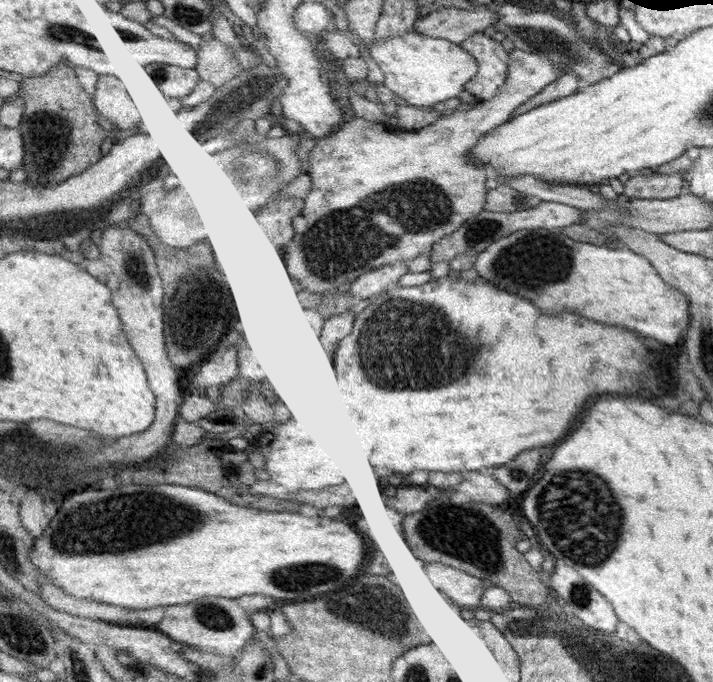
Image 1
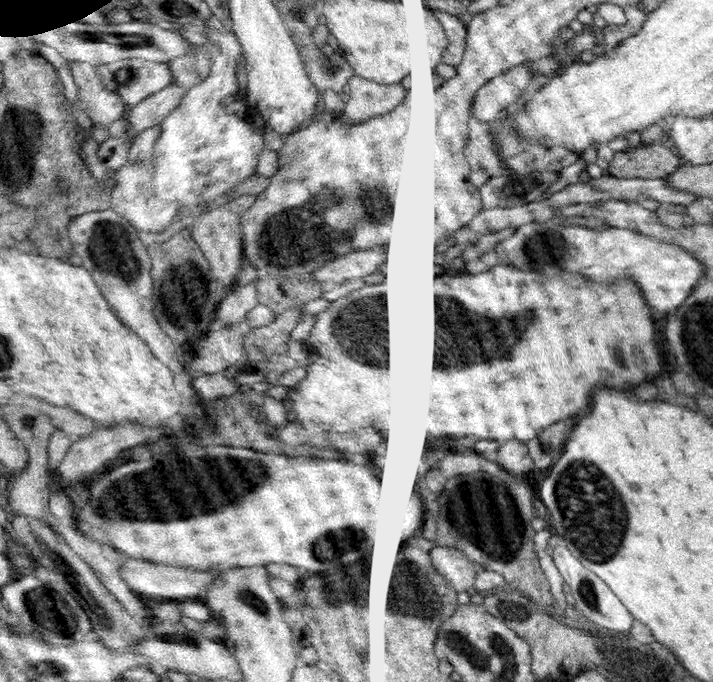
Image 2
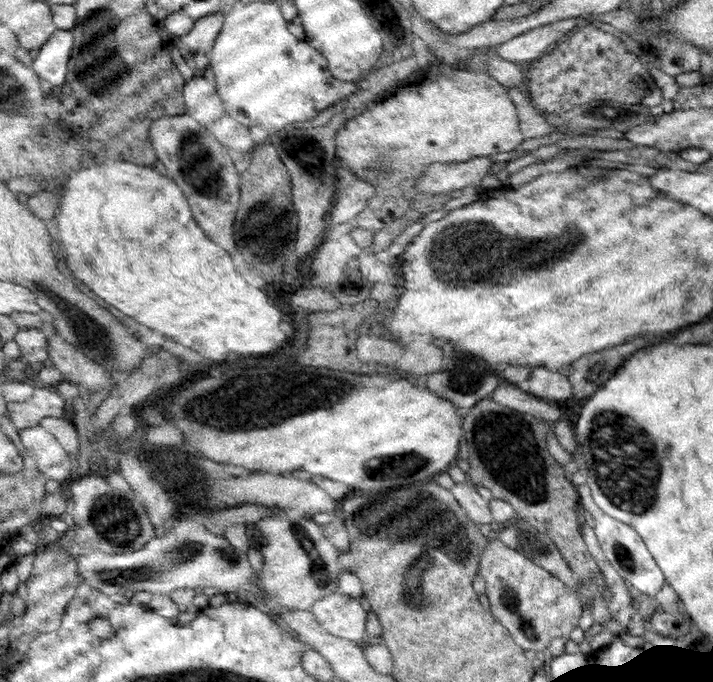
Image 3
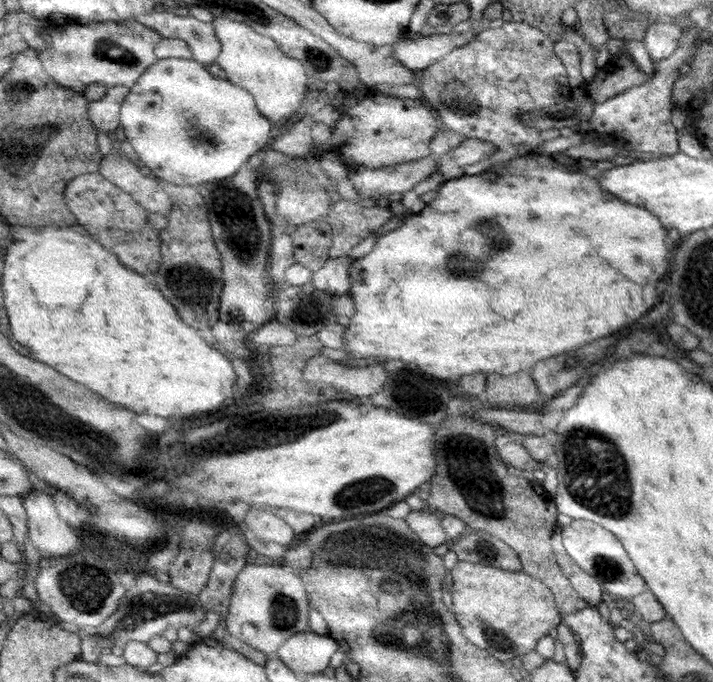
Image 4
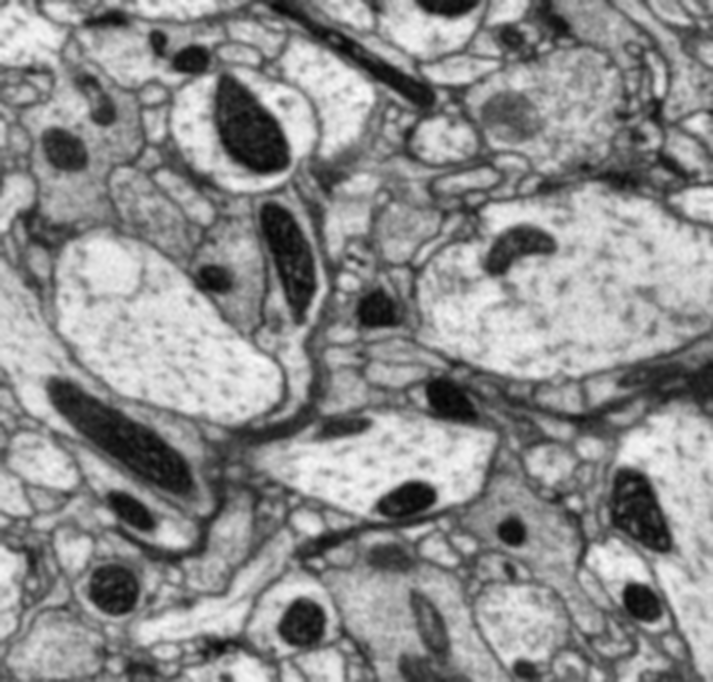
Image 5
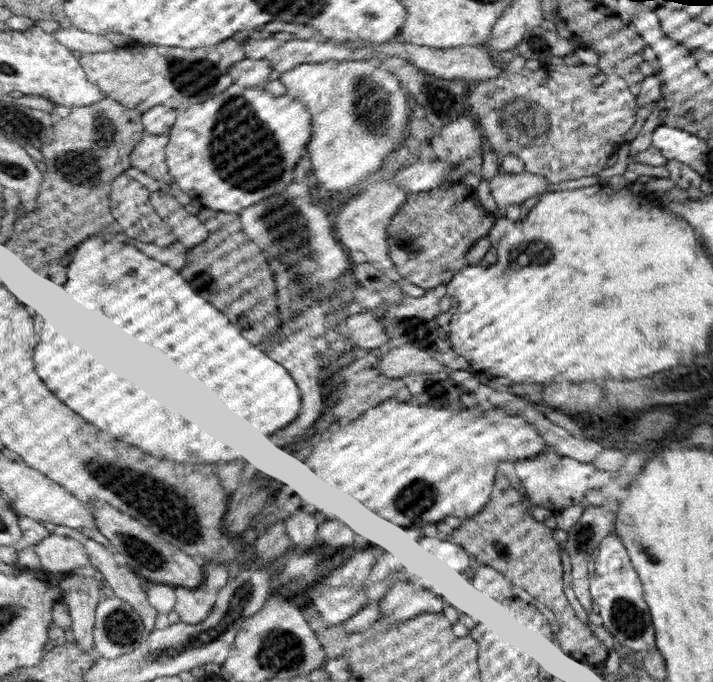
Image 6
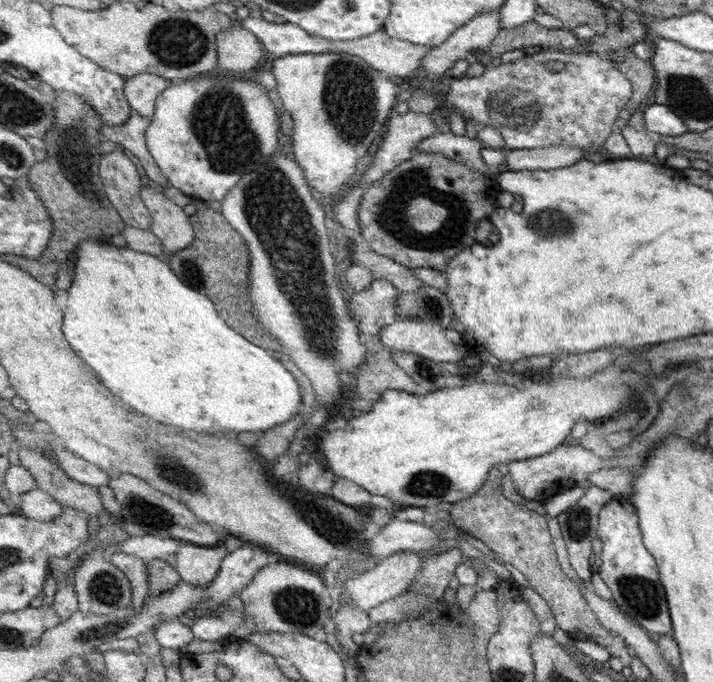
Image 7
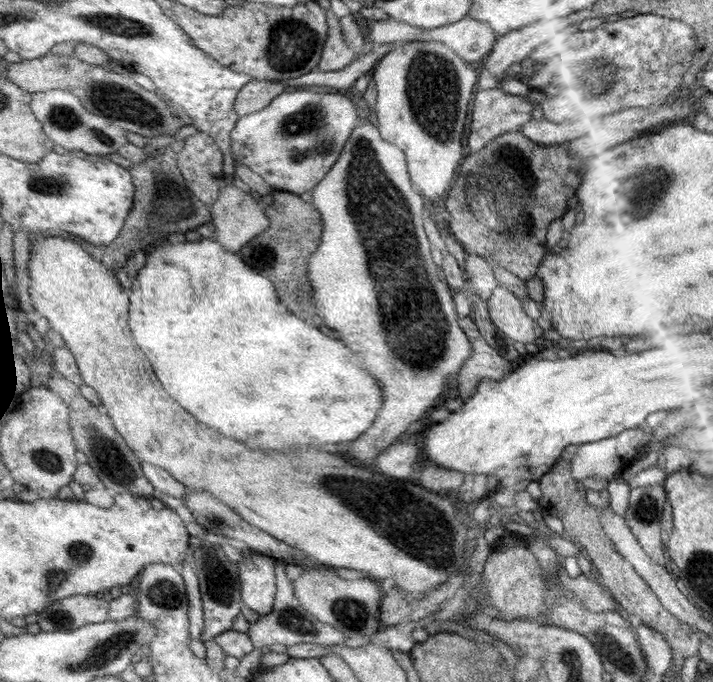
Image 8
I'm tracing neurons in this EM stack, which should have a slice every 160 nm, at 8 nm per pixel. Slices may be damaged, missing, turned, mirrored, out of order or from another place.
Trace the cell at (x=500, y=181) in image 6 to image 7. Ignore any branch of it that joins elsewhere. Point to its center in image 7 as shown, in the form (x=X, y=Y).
(x=555, y=158)

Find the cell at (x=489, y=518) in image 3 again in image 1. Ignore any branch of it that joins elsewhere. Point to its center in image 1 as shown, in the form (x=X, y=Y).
(x=468, y=590)

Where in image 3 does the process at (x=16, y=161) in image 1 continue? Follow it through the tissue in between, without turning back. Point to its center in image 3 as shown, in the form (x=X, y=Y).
(x=53, y=65)

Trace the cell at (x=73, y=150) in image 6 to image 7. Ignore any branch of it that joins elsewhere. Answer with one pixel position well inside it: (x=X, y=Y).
(x=72, y=187)

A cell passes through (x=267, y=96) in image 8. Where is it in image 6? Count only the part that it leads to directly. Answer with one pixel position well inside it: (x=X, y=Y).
(x=160, y=120)

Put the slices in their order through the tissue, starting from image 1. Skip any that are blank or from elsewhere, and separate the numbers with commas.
1, 2, 3, 4, 5, 6, 7, 8

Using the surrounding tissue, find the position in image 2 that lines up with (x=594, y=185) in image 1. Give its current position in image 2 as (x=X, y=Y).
(x=579, y=168)

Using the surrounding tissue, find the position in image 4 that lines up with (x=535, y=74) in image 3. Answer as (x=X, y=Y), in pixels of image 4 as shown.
(x=448, y=81)

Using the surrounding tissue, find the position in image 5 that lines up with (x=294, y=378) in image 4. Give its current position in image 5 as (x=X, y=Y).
(x=331, y=385)

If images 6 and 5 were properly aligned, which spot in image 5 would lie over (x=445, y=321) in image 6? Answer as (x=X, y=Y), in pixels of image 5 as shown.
(x=439, y=307)

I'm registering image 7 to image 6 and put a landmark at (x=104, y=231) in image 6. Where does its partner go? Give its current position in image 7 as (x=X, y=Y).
(x=99, y=221)

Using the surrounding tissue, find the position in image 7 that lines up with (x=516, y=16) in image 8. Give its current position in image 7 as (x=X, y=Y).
(x=432, y=33)

